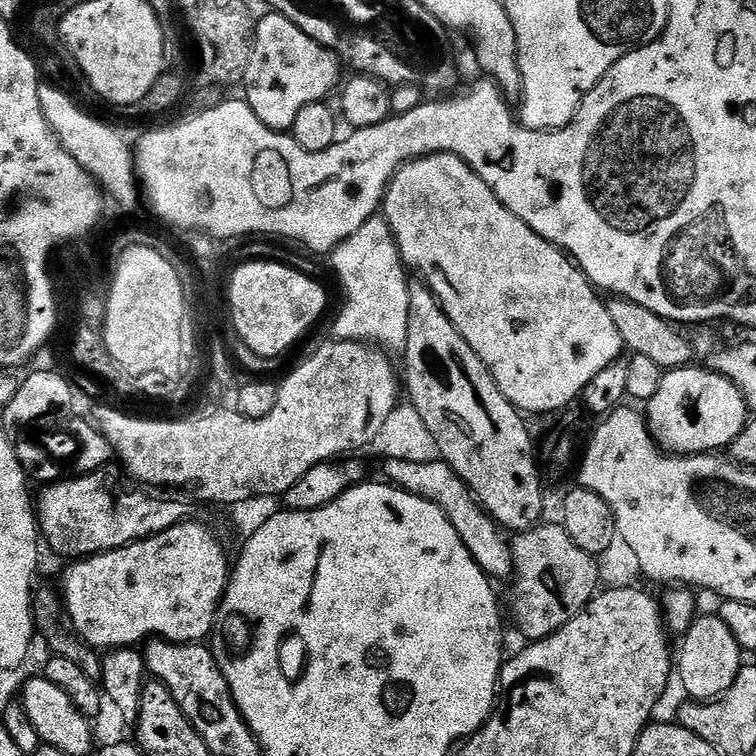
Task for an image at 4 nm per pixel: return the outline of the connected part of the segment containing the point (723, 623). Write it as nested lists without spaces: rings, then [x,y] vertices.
[[[697,615],[696,619],[692,621],[692,625],[688,627],[688,631],[683,633],[681,640],[684,641],[680,644],[680,652],[678,648],[674,668],[678,673],[678,680],[680,676],[680,684],[684,687],[685,697],[693,700],[714,700],[726,690],[730,690],[730,686],[734,686],[734,678],[738,678],[742,667],[742,661],[740,661],[742,650],[730,630],[727,619],[720,617],[719,620],[716,616]]]

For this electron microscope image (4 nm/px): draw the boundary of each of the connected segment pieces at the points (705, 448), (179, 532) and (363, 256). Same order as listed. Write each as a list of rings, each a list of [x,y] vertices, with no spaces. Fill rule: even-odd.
[[[685,366],[665,371],[658,394],[647,401],[648,431],[665,452],[677,456],[716,454],[727,449],[742,434],[750,419],[744,395],[711,367]]]
[[[191,520],[183,524],[176,524],[165,532],[155,532],[145,540],[135,540],[124,548],[116,548],[112,552],[101,552],[99,556],[90,556],[77,559],[64,572],[64,596],[62,592],[62,604],[66,609],[66,616],[72,619],[71,631],[79,636],[89,648],[93,650],[108,650],[114,648],[127,648],[129,646],[140,646],[149,638],[156,637],[162,640],[172,640],[175,644],[194,644],[204,642],[212,635],[212,628],[216,625],[216,612],[220,609],[220,600],[224,596],[224,590],[230,579],[230,564],[224,558],[221,546],[216,542],[211,532],[198,522]]]
[[[383,215],[373,216],[365,222],[362,230],[350,234],[350,238],[343,240],[330,253],[330,260],[344,287],[344,296],[348,299],[336,320],[335,339],[358,340],[369,346],[379,346],[389,353],[403,353],[410,314],[410,276],[400,258],[400,248],[396,245],[394,234]]]

